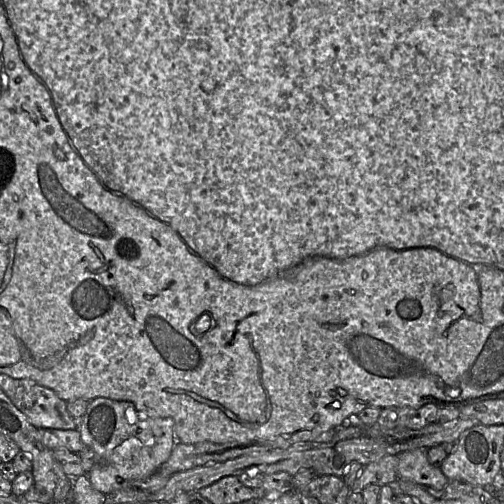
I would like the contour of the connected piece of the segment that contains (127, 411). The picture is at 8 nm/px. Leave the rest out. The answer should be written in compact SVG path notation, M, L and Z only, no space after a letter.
M105 397L89 401L78 430L81 441L100 457L100 463L86 474L93 488L107 495L120 489L126 481L144 480L156 473L176 444L172 417L167 411L157 414L146 403L138 406Z

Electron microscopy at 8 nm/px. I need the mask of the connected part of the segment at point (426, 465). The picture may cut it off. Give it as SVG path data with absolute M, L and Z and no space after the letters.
M416 448L399 453L398 478L441 490L450 480L442 473L440 467L429 463L427 450L428 448Z

